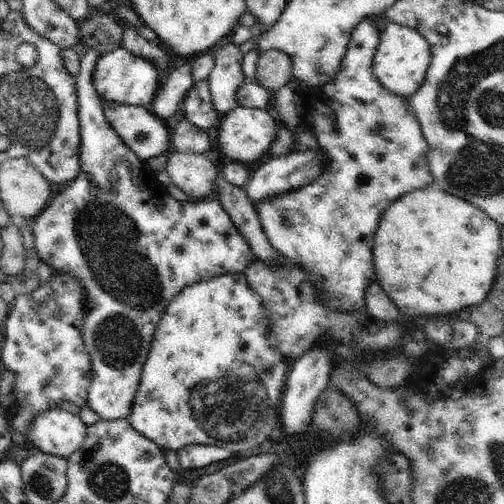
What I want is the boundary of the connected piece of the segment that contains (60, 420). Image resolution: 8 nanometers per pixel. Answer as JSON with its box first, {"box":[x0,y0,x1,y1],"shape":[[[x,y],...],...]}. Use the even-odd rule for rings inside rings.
{"box":[26,407,87,459],"shape":[[[52,407],[38,413],[28,425],[26,446],[36,447],[40,453],[56,455],[67,459],[84,445],[87,424],[78,414],[72,414],[60,407]]]}

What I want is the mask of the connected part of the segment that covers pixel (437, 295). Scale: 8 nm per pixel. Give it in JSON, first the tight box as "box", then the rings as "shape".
{"box":[372,186,502,318],"shape":[[[438,186],[424,187],[423,189],[416,189],[408,194],[403,194],[381,214],[378,228],[374,235],[372,254],[374,254],[374,270],[376,270],[378,284],[380,284],[382,290],[390,296],[390,300],[398,306],[398,310],[400,310],[404,316],[408,316],[408,318],[420,318],[420,316],[422,316],[422,318],[424,318],[424,316],[436,318],[438,314],[454,314],[454,312],[460,312],[462,309],[476,306],[488,296],[494,284],[494,279],[496,278],[498,259],[500,258],[496,256],[496,252],[498,252],[498,249],[501,247],[501,227],[502,226],[494,222],[494,220],[477,206],[444,192]]]}

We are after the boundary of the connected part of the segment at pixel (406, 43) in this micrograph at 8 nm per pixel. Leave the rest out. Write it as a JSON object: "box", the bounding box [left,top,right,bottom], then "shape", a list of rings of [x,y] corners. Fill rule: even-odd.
{"box":[372,23,430,99],"shape":[[[390,23],[380,35],[372,73],[386,90],[408,99],[424,84],[430,63],[430,43],[416,30]]]}

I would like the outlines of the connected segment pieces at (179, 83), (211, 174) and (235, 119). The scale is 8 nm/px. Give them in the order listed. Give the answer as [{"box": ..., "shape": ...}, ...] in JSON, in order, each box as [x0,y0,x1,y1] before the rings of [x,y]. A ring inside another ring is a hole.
[{"box":[150,61,194,119],"shape":[[[188,61],[180,62],[167,78],[162,79],[162,85],[150,106],[152,112],[161,119],[173,116],[181,108],[186,93],[194,83],[193,68]]]},{"box":[167,150,218,201],"shape":[[[172,150],[167,155],[167,171],[172,182],[190,201],[206,198],[215,189],[218,176],[216,165],[209,154]]]},{"box":[216,106,279,164],"shape":[[[238,106],[220,117],[219,136],[216,139],[217,155],[230,157],[232,161],[246,164],[258,162],[271,150],[272,142],[277,139],[279,124],[264,109],[249,109]]]}]

